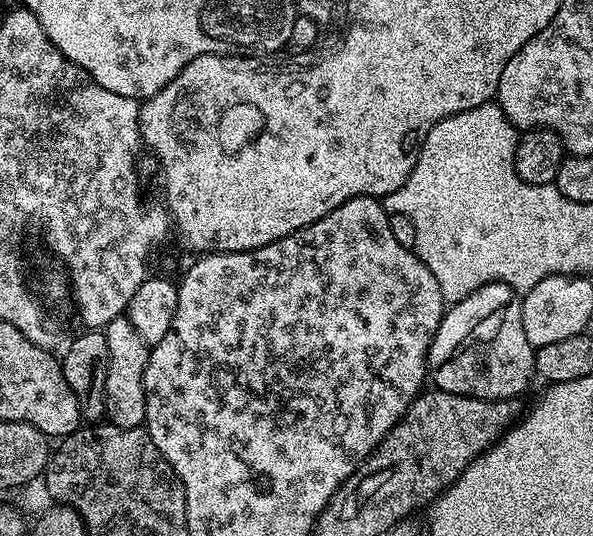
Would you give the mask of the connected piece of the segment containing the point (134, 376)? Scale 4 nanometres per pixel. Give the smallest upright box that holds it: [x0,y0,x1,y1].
[103,317,150,429]

